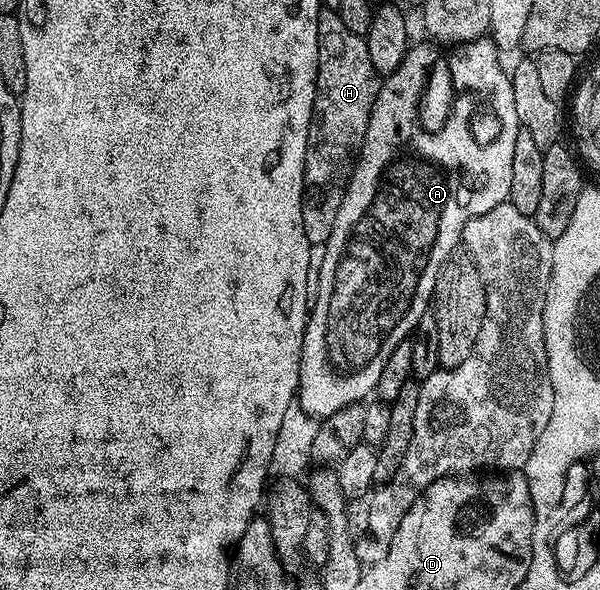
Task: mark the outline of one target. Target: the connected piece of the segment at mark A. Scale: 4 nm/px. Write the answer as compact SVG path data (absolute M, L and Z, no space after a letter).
M476 40L474 42L464 42L462 44L452 45L444 54L439 54L440 47L435 44L427 44L431 46L415 46L412 45L408 49L405 60L401 60L401 64L397 67L393 73L386 75L382 79L379 87L379 95L377 100L373 104L371 109L371 115L369 116L369 128L365 132L365 144L361 148L359 153L359 159L355 161L355 171L351 174L351 179L347 185L347 191L345 192L345 200L341 200L341 208L337 212L337 221L333 224L333 232L329 236L325 249L322 251L323 263L318 263L317 266L317 286L319 282L319 291L314 291L313 305L309 310L309 317L307 319L307 327L305 328L305 336L303 337L303 347L299 355L301 356L301 364L299 365L299 392L297 395L297 401L301 408L308 413L309 416L322 420L329 416L332 416L335 412L345 408L347 405L353 405L355 403L362 403L364 399L374 391L377 380L381 380L381 368L385 368L385 360L389 360L389 356L393 352L393 348L397 348L397 344L408 341L409 335L414 331L415 325L421 320L421 316L428 313L429 307L433 302L433 295L435 293L435 285L439 279L439 269L445 264L445 260L449 260L451 254L456 253L460 249L463 240L463 229L465 224L469 224L469 220L473 216L481 216L485 212L489 212L489 208L497 208L497 204L508 201L511 197L509 192L509 183L513 176L513 144L517 141L517 132L521 129L519 121L517 120L517 108L513 105L513 88L511 87L511 79L506 69L502 70L499 67L499 61L501 61L501 55L498 50L495 49L494 42L490 40Z

